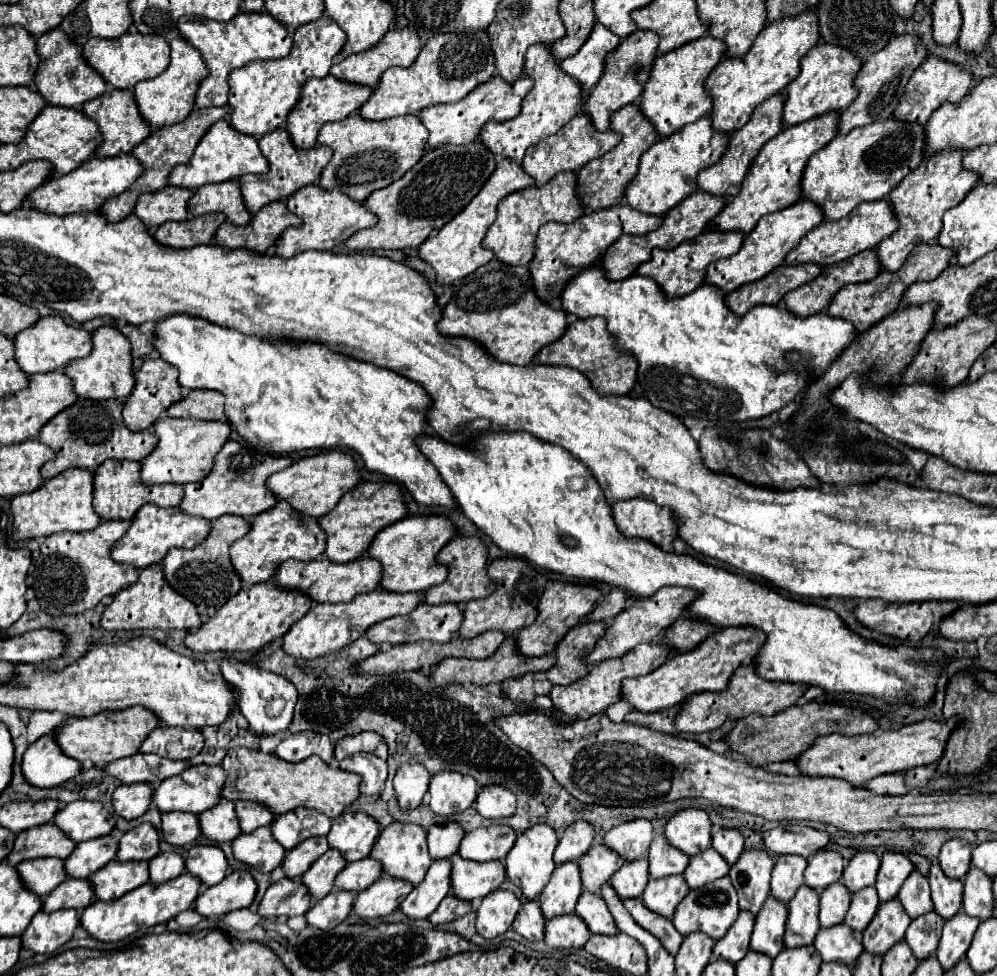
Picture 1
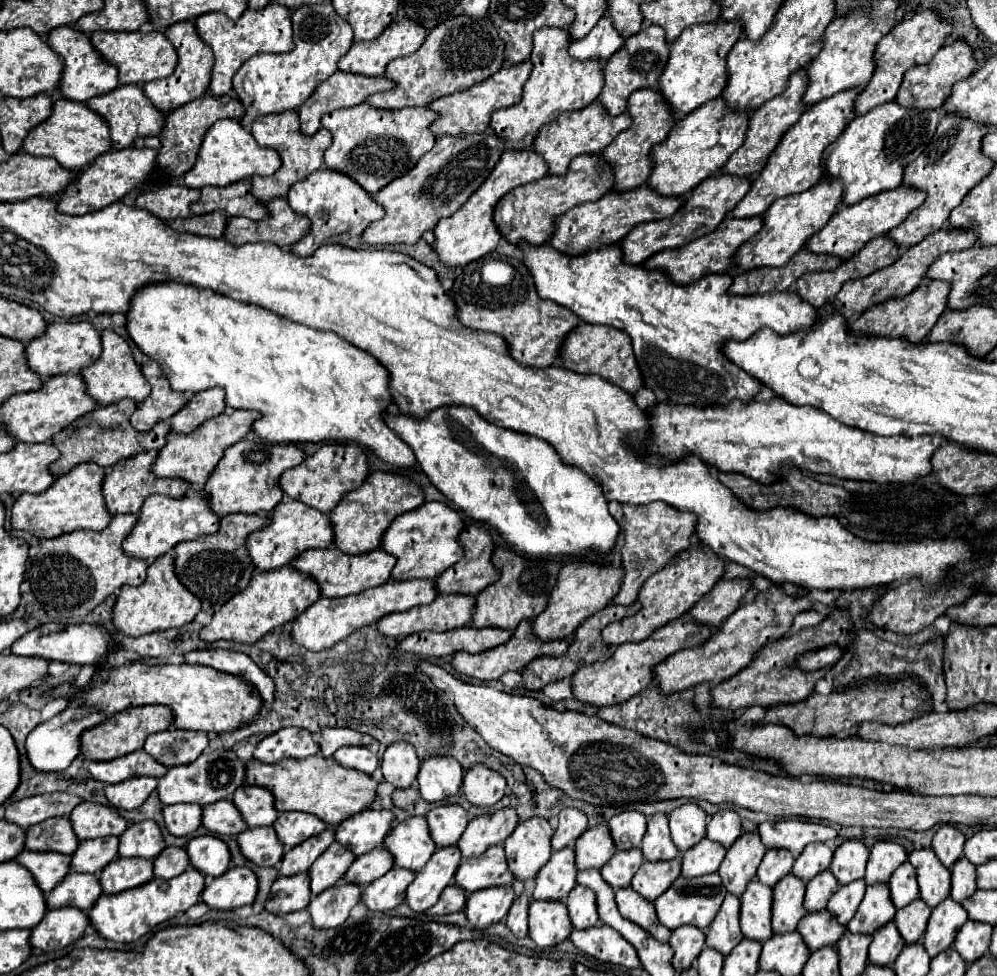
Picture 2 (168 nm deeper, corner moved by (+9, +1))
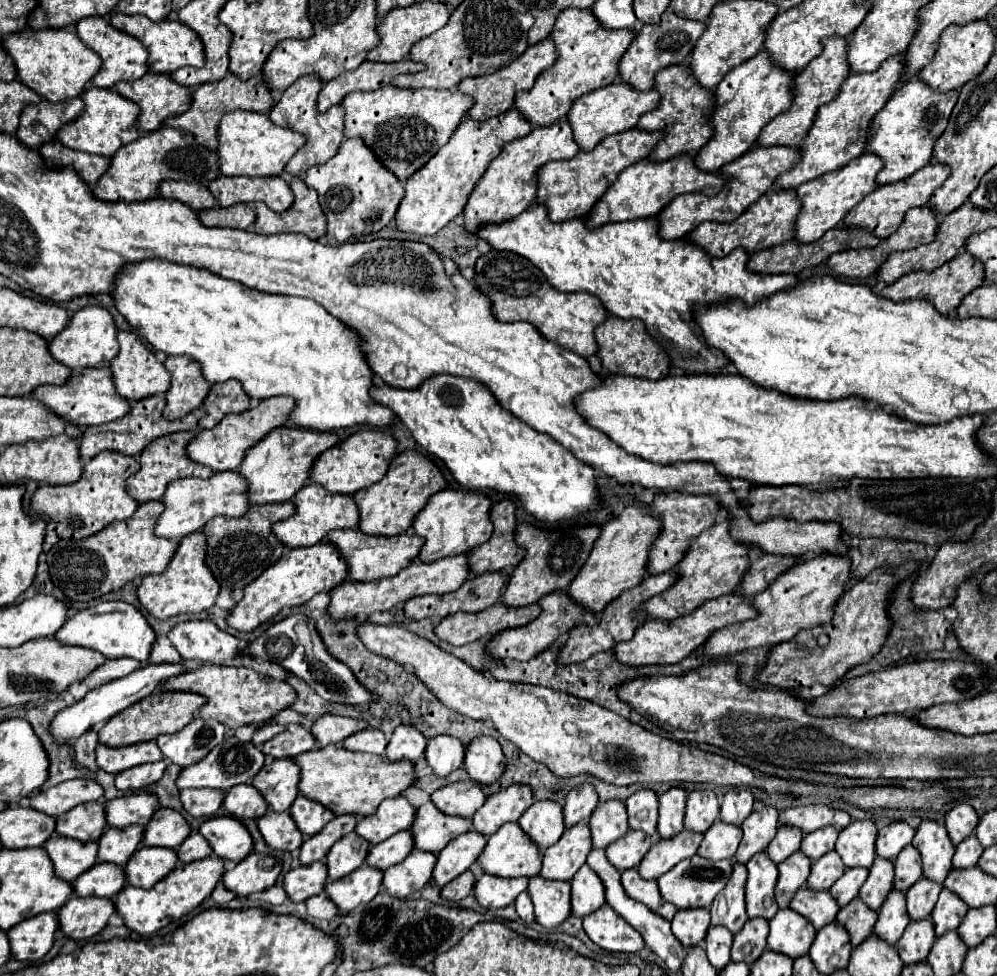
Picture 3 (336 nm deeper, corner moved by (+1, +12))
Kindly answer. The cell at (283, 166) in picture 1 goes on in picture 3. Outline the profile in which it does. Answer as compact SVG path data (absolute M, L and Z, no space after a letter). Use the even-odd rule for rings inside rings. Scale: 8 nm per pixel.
M305 75L303 79L299 79L299 83L293 83L291 87L287 87L287 91L281 95L277 105L269 113L269 119L275 125L295 129L295 131L307 135L305 147L301 147L297 151L297 155L289 161L289 165L285 169L287 175L297 175L299 171L307 171L313 165L329 161L337 153L337 149L343 141L343 115L345 115L345 111L341 105L331 107L327 113L321 113L317 109L317 95L321 91L321 85L323 83L319 83L319 79L315 79L315 75Z

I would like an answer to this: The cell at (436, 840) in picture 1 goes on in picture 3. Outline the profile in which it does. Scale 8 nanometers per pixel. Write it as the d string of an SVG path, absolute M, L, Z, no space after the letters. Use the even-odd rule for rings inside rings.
M455 781L433 791L431 801L447 815L473 817L473 813L485 803L485 795L473 781Z

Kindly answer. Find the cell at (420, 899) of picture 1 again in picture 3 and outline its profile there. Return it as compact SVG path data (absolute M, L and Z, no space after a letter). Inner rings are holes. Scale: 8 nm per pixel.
M467 831L453 839L439 855L437 865L433 871L433 881L443 887L455 877L459 877L463 871L467 871L481 855L487 839L485 835L479 835L477 831Z

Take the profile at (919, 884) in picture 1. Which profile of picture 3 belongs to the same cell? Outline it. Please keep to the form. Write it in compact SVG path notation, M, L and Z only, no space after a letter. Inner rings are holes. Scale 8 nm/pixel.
M907 845L895 859L895 883L899 891L907 891L915 881L923 877L921 873L921 855L913 845Z

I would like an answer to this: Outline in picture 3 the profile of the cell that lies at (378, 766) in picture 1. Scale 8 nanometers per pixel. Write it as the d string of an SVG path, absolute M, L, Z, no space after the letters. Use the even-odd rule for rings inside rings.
M363 729L353 733L351 737L347 737L343 741L343 747L349 751L365 751L365 753L375 753L375 755L383 755L385 747L387 747L387 739L381 731L377 729Z

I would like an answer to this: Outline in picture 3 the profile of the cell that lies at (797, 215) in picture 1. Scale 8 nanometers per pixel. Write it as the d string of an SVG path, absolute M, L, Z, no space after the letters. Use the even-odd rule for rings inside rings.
M869 151L863 153L861 157L853 159L851 163L847 163L843 169L825 173L813 181L807 181L803 185L799 185L795 191L799 195L799 199L803 201L803 209L797 217L797 225L795 225L795 239L801 243L811 243L817 241L825 235L825 231L837 227L845 215L871 191L877 189L875 183L875 175L883 169L883 161L877 155L871 155Z

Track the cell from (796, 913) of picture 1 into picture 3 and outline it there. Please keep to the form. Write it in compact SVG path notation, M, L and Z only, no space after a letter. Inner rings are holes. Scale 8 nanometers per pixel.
M797 851L795 855L791 855L791 859L779 863L777 869L779 869L779 879L775 885L775 897L779 907L787 909L793 893L807 881L811 871L811 861L801 851Z

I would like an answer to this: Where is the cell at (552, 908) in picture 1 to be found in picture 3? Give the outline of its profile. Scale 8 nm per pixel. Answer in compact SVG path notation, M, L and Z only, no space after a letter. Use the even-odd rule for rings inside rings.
M577 823L565 829L561 839L543 853L541 877L555 881L571 881L579 867L585 863L591 845L591 831L587 823Z

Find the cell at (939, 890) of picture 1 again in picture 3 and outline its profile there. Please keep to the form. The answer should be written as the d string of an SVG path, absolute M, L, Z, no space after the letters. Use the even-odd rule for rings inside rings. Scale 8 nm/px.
M929 819L923 821L913 837L913 845L923 859L923 875L931 881L943 883L951 869L951 857L955 851L945 825Z

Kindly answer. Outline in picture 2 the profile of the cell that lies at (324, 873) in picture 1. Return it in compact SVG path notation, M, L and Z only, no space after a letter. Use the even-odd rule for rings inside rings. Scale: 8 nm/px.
M333 842L319 856L319 862L315 862L315 866L311 866L311 870L309 870L311 894L317 896L325 888L331 888L337 880L341 880L353 860L355 860L355 856L351 854L351 850L347 850L345 846Z

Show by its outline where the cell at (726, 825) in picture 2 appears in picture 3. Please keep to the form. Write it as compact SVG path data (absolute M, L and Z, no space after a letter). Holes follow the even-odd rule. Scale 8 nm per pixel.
M733 789L725 793L721 803L721 821L741 825L745 817L753 811L753 793L749 789Z

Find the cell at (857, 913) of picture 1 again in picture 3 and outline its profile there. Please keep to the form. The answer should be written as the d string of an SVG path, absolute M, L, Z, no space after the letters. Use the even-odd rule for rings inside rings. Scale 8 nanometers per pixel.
M865 867L845 869L843 877L837 879L837 881L833 883L833 887L829 889L829 893L831 893L833 899L839 903L839 907L845 907L847 903L851 903L851 901L857 897L857 893L859 893L861 885L865 883L867 875L869 875L869 871L867 871Z

